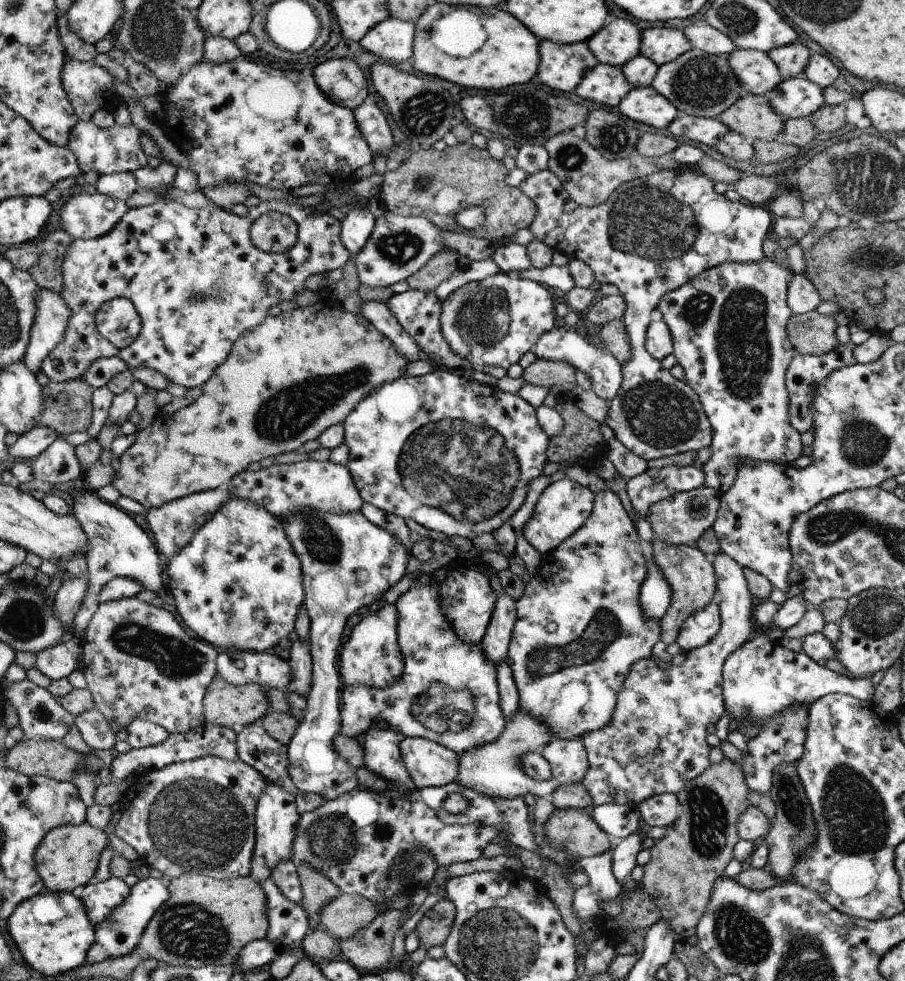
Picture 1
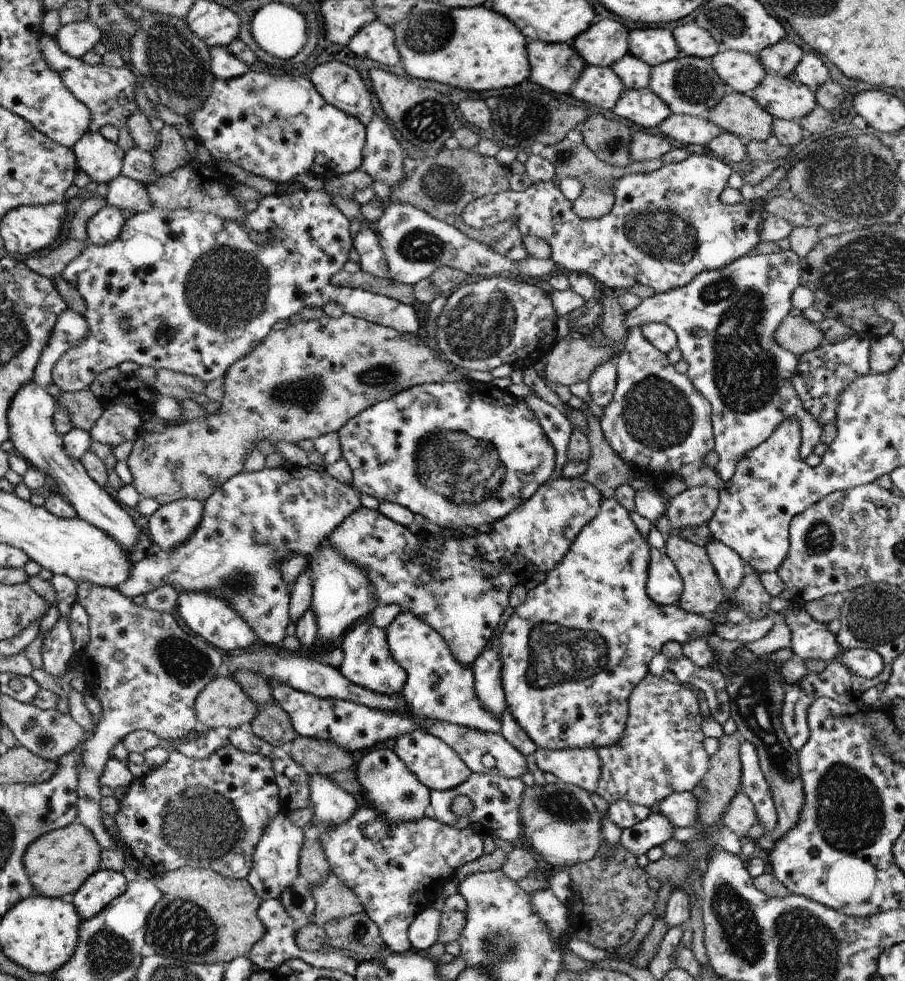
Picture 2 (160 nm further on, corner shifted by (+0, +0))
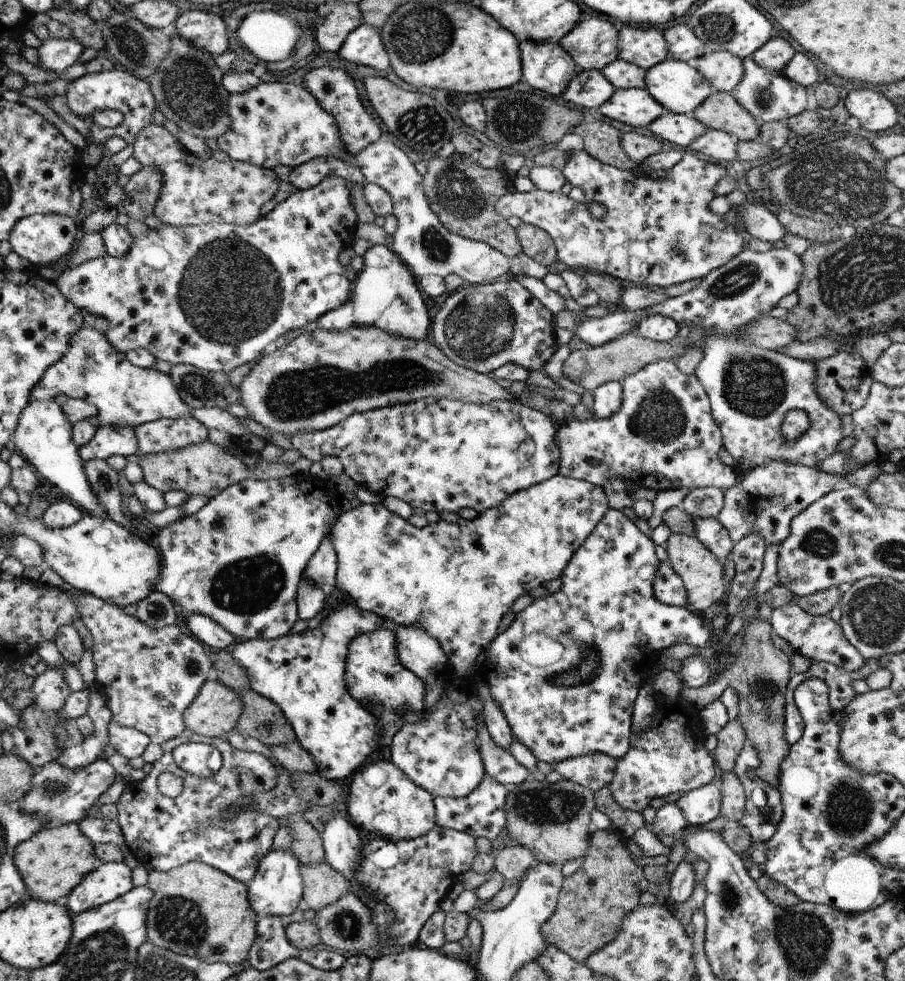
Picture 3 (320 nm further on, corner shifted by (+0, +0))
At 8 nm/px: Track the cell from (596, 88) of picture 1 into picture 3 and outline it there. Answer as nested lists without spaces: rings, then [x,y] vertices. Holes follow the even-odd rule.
[[[600,70],[577,71],[577,75],[568,83],[569,87],[560,98],[566,103],[576,104],[580,108],[600,108],[617,91],[614,84]]]

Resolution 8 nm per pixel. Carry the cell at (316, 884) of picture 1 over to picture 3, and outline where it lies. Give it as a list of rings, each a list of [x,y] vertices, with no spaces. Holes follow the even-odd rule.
[[[294,814],[287,818],[288,828],[292,832],[292,852],[301,866],[316,866],[324,862],[324,846],[320,834],[310,822],[306,822],[301,814]]]

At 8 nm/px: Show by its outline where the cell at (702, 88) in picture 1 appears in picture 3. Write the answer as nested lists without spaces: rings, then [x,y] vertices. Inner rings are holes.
[[[671,56],[664,60],[661,64],[652,66],[646,71],[645,89],[659,104],[662,104],[669,113],[692,115],[694,110],[701,107],[714,90],[710,80],[706,80],[706,76],[698,70],[691,62],[683,62],[682,60],[673,59]]]

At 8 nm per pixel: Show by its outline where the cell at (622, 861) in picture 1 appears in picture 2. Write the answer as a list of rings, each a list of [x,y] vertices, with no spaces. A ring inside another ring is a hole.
[[[656,809],[643,822],[626,828],[621,835],[621,846],[634,856],[646,855],[656,845],[672,839],[675,826]]]

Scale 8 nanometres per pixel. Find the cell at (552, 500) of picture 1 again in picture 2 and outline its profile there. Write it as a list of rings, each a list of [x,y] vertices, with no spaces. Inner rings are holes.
[[[554,478],[550,479],[543,487],[541,487],[529,500],[520,504],[518,508],[514,508],[514,512],[508,516],[504,516],[502,520],[498,520],[497,523],[491,524],[492,531],[487,534],[478,533],[476,536],[466,536],[463,538],[445,538],[444,536],[429,536],[421,533],[415,527],[405,527],[397,524],[383,516],[379,510],[369,510],[362,507],[360,510],[350,515],[341,526],[333,531],[329,537],[330,546],[342,554],[346,560],[350,560],[352,564],[360,566],[368,580],[372,582],[372,586],[376,588],[376,598],[378,598],[378,604],[398,604],[400,611],[410,610],[410,612],[416,612],[416,616],[420,616],[422,620],[429,626],[432,626],[436,632],[441,633],[445,638],[446,643],[449,645],[450,652],[454,654],[454,658],[462,664],[462,666],[470,666],[474,663],[474,660],[478,659],[478,656],[482,655],[485,651],[486,644],[489,643],[490,638],[495,634],[494,631],[498,627],[499,619],[502,616],[504,610],[509,605],[510,590],[517,584],[526,585],[526,583],[536,575],[536,572],[548,573],[564,556],[566,552],[572,547],[574,540],[580,535],[580,533],[597,517],[598,512],[602,505],[602,494],[598,491],[596,486],[592,486],[588,482],[579,478]]]

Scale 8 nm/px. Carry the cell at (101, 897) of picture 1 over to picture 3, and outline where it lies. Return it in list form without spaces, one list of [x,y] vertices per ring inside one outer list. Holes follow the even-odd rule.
[[[104,862],[94,868],[88,876],[68,896],[66,896],[66,907],[72,915],[82,914],[90,908],[101,907],[102,904],[110,903],[120,896],[126,895],[132,890],[131,869],[124,862]]]

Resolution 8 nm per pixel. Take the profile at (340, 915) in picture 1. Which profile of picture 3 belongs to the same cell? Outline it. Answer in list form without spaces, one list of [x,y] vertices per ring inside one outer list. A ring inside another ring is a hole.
[[[325,861],[316,866],[301,866],[301,874],[305,881],[303,909],[324,910],[353,892],[348,878]]]

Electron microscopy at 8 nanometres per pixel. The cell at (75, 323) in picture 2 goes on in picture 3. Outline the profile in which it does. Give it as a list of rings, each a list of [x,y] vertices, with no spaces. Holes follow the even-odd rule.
[[[82,326],[70,338],[68,352],[38,380],[30,400],[53,400],[59,394],[94,406],[100,426],[120,424],[136,429],[151,421],[190,415],[189,405],[182,400],[169,374],[130,364],[126,354],[118,352],[106,336],[88,326]]]

